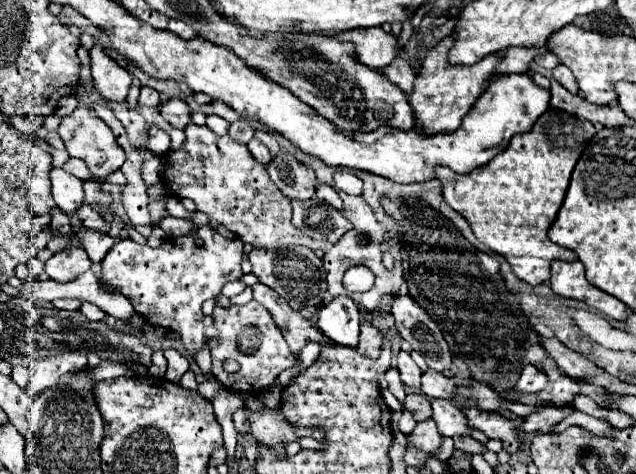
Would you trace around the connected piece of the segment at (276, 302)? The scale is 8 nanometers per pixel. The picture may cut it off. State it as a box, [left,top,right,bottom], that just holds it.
[252,283,330,357]

